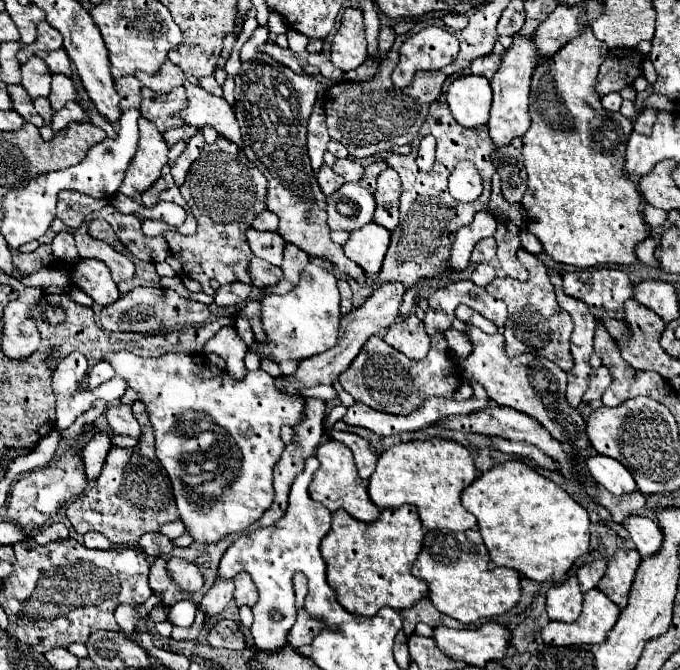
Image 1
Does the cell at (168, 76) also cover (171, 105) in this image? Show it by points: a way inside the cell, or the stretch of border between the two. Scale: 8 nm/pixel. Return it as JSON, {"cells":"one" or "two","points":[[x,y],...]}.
{"cells":"two","points":[[142,87],[150,88],[160,96],[168,95],[171,93],[171,90],[174,90],[176,87],[183,85]]}

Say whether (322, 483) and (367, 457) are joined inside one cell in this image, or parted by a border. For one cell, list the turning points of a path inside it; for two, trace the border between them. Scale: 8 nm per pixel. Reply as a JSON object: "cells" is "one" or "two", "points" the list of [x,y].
{"cells":"two","points":[[332,439],[342,442],[347,448],[351,449],[359,476],[363,480],[368,481]]}

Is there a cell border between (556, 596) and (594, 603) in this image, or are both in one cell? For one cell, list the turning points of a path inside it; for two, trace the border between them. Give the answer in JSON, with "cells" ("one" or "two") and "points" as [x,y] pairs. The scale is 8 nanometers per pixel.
{"cells":"two","points":[[550,621],[571,623],[577,620],[577,618],[579,618],[579,616],[581,615],[583,609],[584,593]]}

